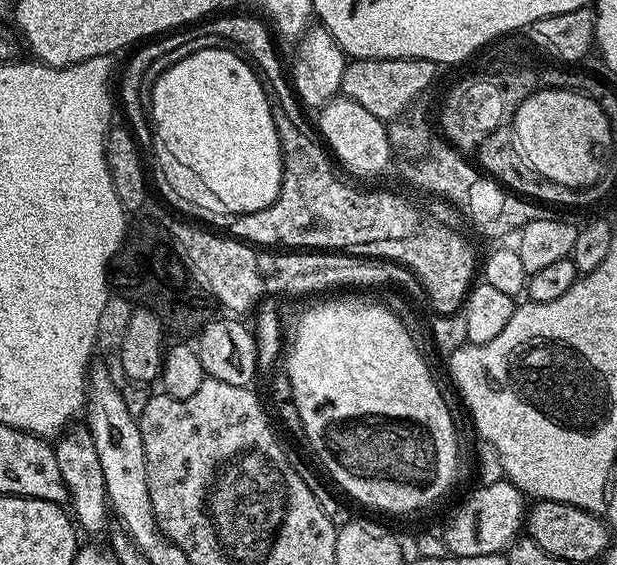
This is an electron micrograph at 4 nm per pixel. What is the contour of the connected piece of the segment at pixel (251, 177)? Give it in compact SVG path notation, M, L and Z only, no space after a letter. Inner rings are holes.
M221 45L214 46L205 47L202 51L190 50L178 63L173 63L154 81L153 90L147 100L147 107L151 112L151 127L155 135L157 131L158 137L161 138L159 139L160 146L171 149L176 158L182 159L183 163L193 173L199 175L199 181L205 182L207 189L211 189L215 193L215 197L219 197L223 201L223 205L233 208L237 217L253 215L256 211L265 213L268 212L269 206L279 197L279 189L281 188L281 142L277 136L277 126L272 120L271 109L268 108L263 85L249 63L238 52L232 49L226 49Z

